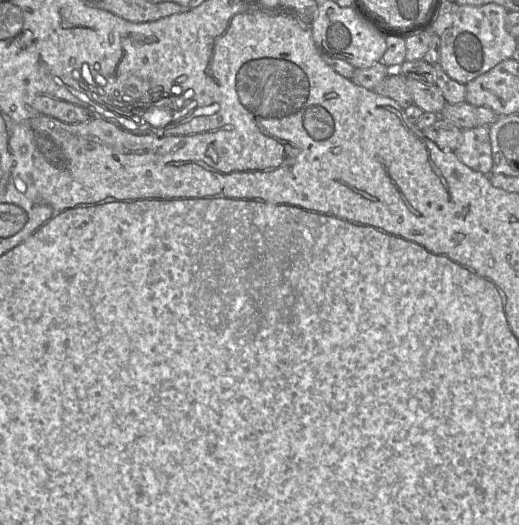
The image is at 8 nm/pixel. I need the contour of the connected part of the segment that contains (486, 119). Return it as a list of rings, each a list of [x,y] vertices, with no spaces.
[[[466,101],[460,104],[446,103],[439,116],[462,130],[490,126],[498,117],[490,108],[474,106]]]

